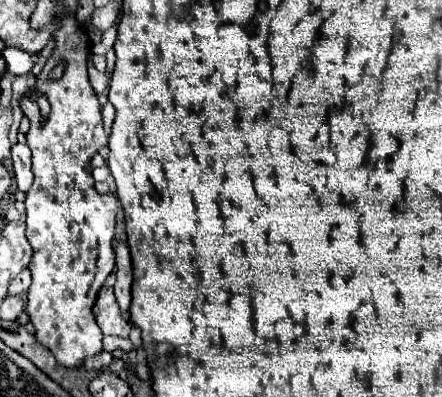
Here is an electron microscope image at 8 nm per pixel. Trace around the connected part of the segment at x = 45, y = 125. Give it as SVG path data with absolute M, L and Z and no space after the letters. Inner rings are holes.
M63 17L61 27L53 35L57 47L37 75L35 85L37 91L49 97L51 113L41 121L37 105L31 99L21 101L21 109L31 121L27 145L33 153L35 173L35 181L25 197L27 239L35 251L29 263L33 283L27 291L25 313L35 327L37 341L53 353L59 365L73 369L81 367L87 357L103 351L103 333L95 321L93 305L99 287L115 267L111 241L115 237L119 201L113 193L97 193L91 177L91 159L107 145L107 133L103 131L97 95L87 79L89 35L85 27L77 25L75 17ZM59 61L65 61L61 79L49 79L51 69Z

